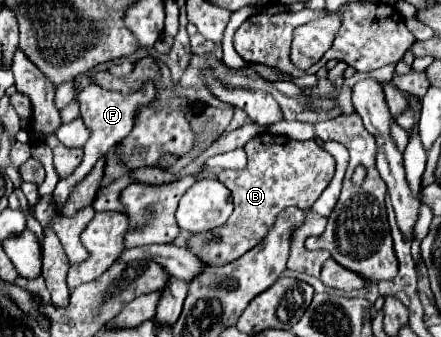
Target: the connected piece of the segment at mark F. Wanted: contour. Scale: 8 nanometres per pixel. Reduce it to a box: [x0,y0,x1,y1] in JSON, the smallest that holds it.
[54,83,156,207]

